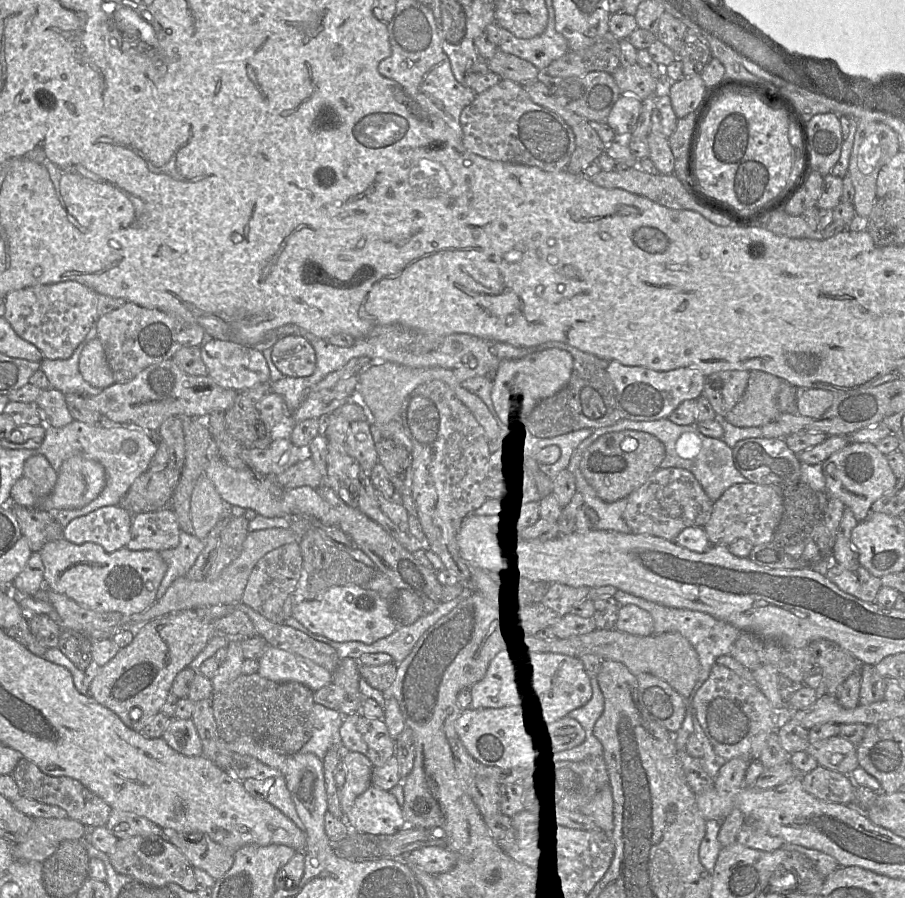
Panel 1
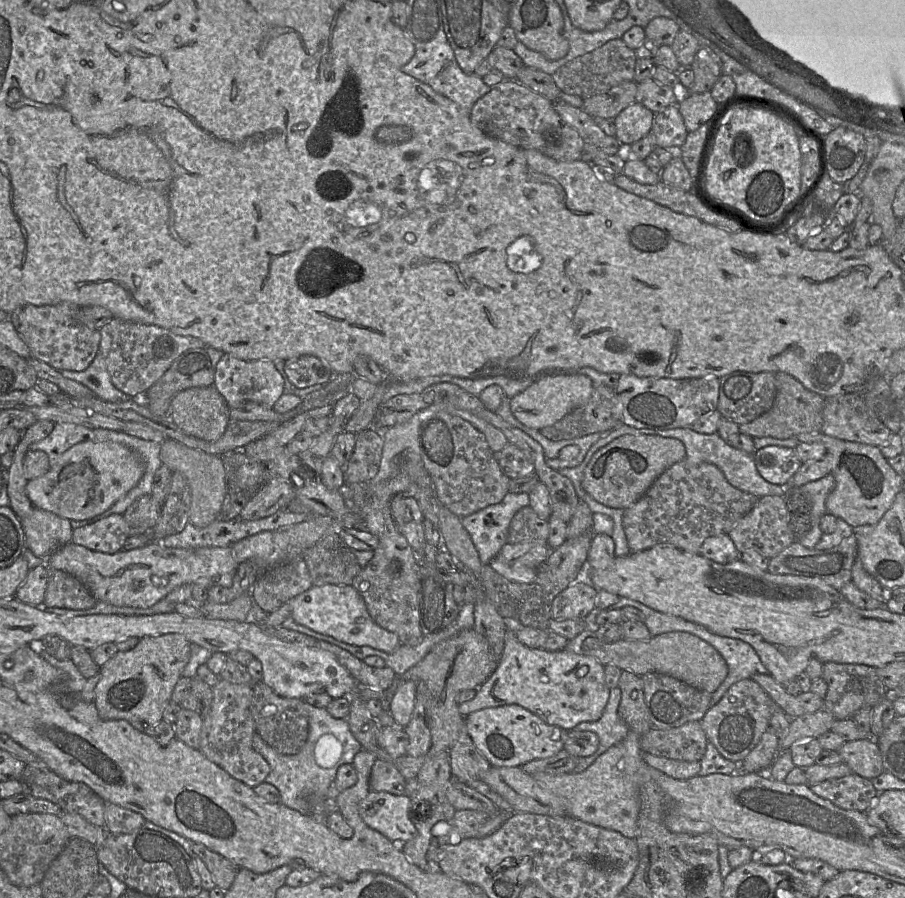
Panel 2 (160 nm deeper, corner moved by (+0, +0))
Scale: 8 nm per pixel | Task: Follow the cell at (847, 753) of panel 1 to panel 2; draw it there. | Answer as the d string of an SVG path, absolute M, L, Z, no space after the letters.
M873 737L845 742L837 751L852 771L867 779L878 777L884 772L879 747Z

